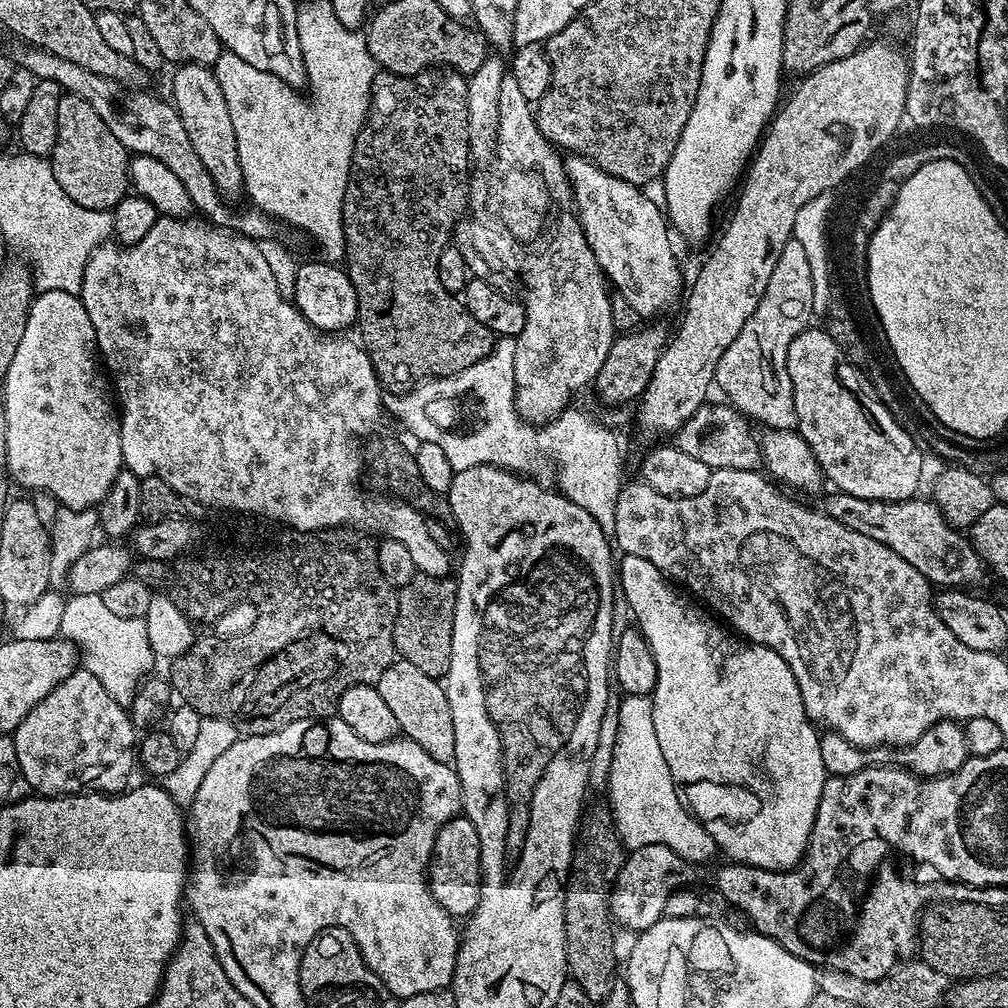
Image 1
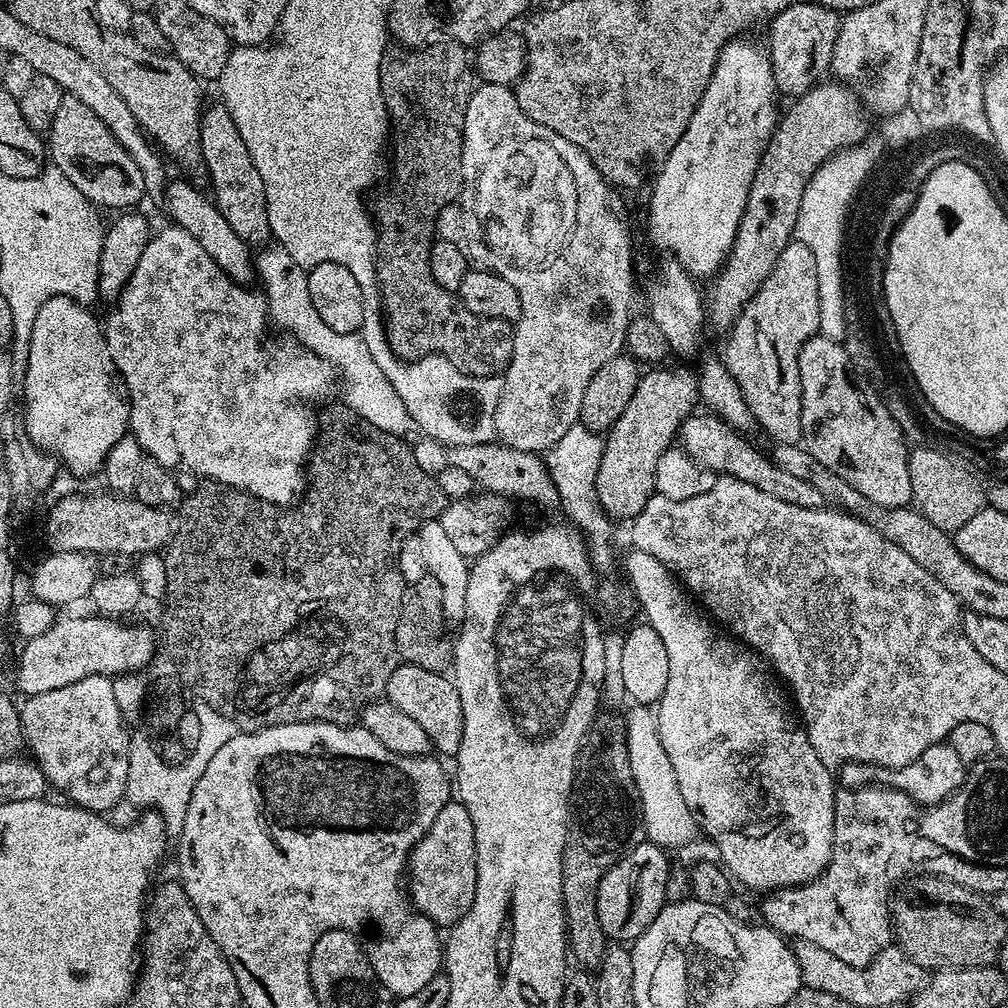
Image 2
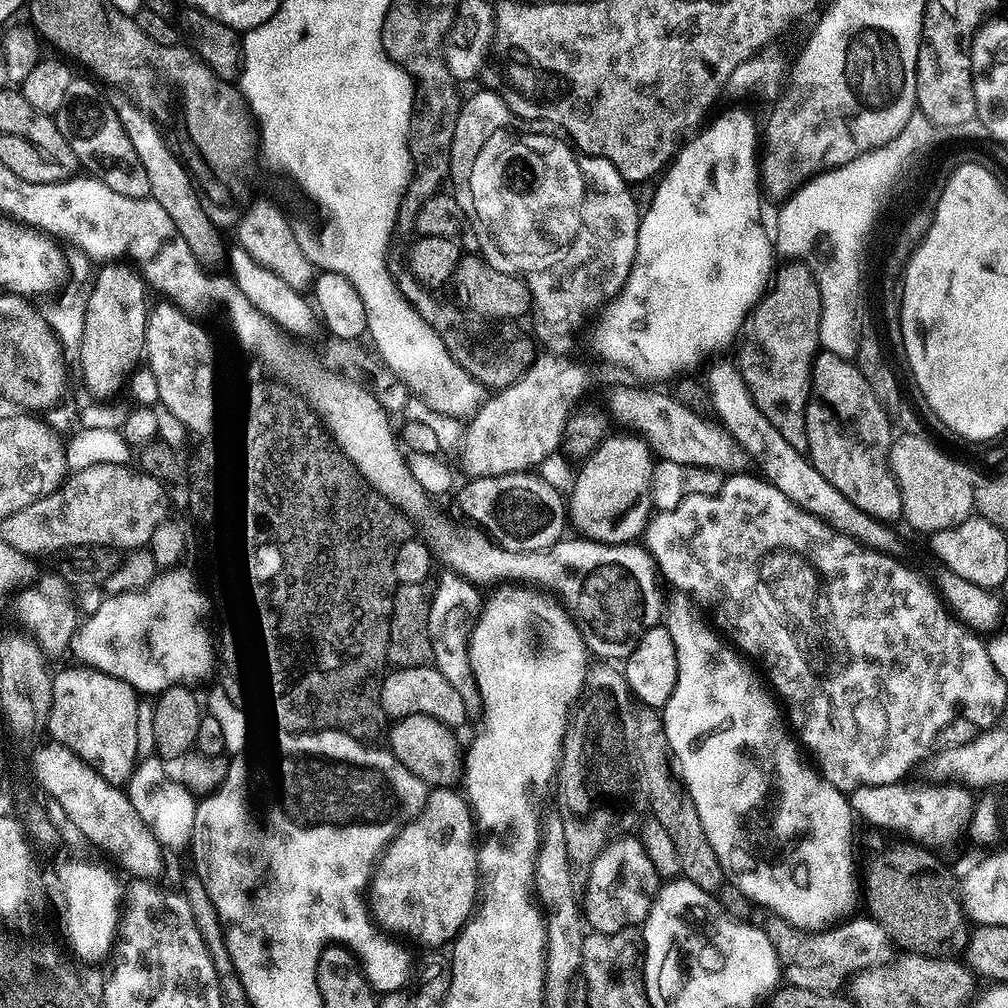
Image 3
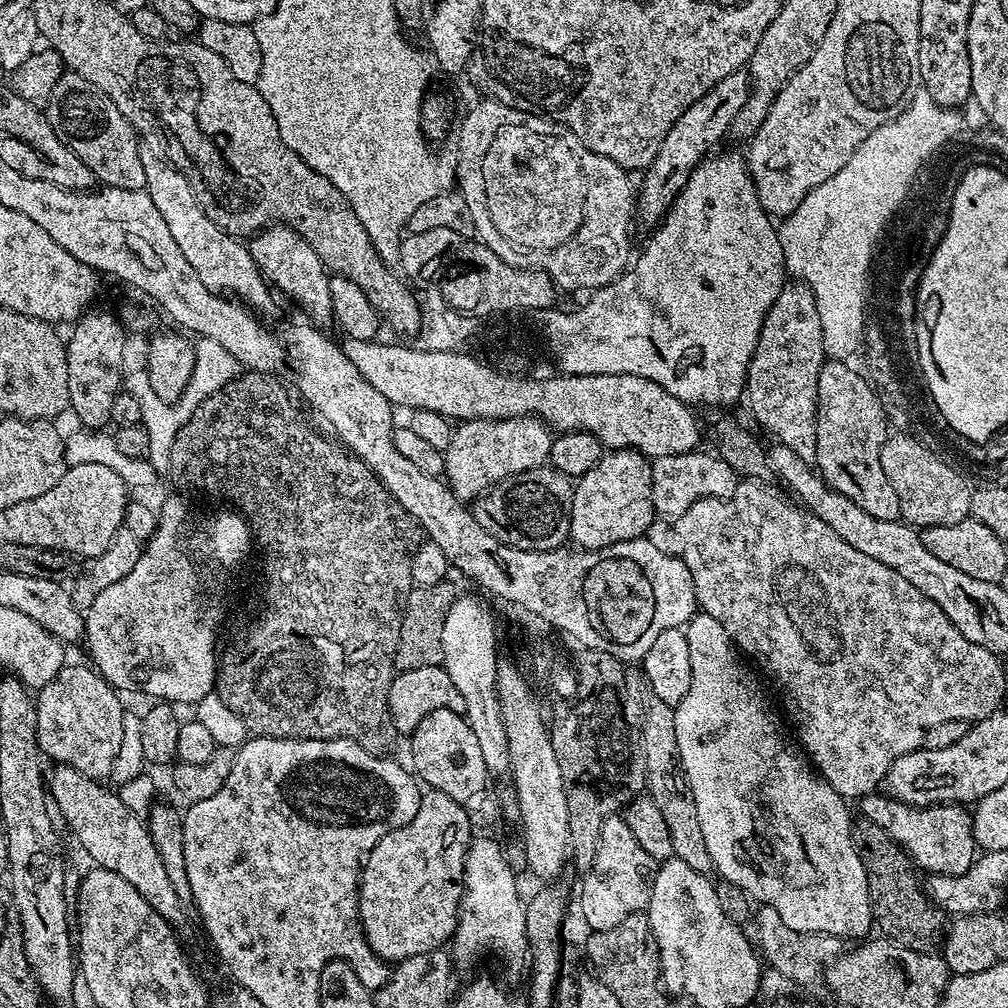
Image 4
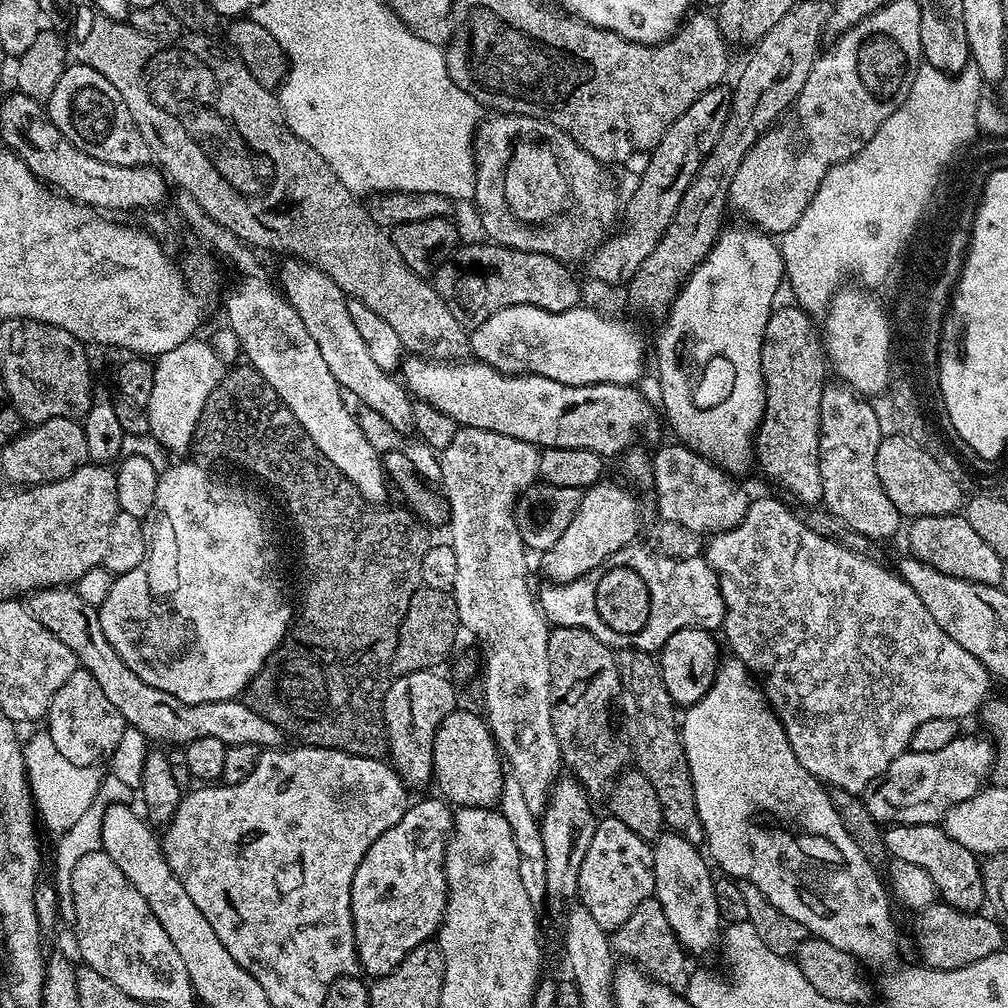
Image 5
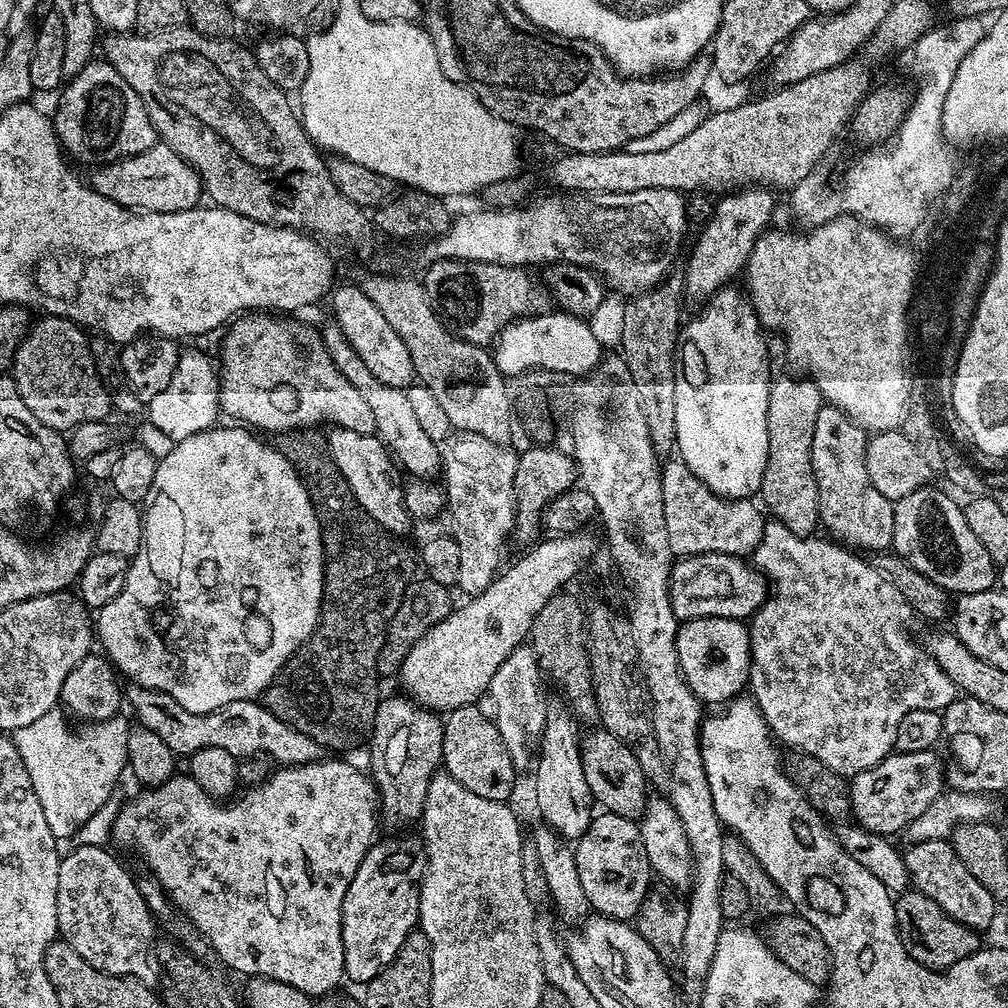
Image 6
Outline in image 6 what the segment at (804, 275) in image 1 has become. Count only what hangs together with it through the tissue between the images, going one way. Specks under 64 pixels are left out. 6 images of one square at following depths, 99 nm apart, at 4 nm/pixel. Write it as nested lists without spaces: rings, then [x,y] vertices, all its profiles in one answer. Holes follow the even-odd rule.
[[[777,375],[772,381],[768,403],[768,457],[762,474],[759,499],[763,507],[781,520],[794,534],[811,537],[820,524],[818,486],[812,465],[814,426],[822,407],[822,397],[815,380]]]

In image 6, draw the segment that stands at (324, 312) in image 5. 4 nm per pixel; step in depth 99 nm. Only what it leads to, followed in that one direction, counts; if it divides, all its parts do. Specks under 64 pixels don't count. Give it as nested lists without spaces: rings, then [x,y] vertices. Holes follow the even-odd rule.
[[[329,322],[325,328],[322,328],[322,335],[332,364],[338,366],[338,370],[342,370],[346,382],[350,382],[354,386],[354,390],[358,390],[358,394],[362,394],[362,398],[366,398],[370,410],[374,410],[376,435],[383,440],[393,457],[399,461],[403,471],[405,473],[410,472],[409,475],[414,478],[435,477],[435,472],[437,475],[442,468],[440,448],[437,441],[430,439],[423,432],[422,425],[419,424],[413,408],[410,407],[407,391],[378,382],[378,378],[374,378],[374,374],[370,374],[366,362],[362,362],[362,358],[358,358],[358,350],[354,350],[354,346],[350,346],[350,342],[346,340],[346,334],[335,322]]]

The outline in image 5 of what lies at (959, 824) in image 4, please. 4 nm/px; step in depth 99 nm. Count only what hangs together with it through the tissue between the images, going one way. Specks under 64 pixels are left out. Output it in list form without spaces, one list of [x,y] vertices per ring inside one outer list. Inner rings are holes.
[[[893,823],[883,829],[884,846],[889,857],[906,862],[914,862],[914,866],[922,866],[930,878],[934,878],[939,899],[945,904],[954,906],[963,912],[980,912],[985,907],[984,879],[980,873],[982,864],[975,852],[966,850],[962,842],[954,842],[951,837],[945,834],[943,827],[939,823],[928,825],[904,825]]]

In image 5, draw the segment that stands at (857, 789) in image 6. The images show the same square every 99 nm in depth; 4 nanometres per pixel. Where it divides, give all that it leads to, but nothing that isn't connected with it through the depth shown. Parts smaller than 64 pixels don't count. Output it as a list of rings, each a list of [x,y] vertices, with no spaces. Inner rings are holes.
[[[961,734],[954,742],[942,746],[942,750],[918,752],[909,750],[896,756],[887,771],[870,782],[870,786],[863,795],[862,799],[867,809],[870,810],[871,816],[881,824],[928,825],[939,823],[945,813],[958,802],[976,796],[989,779],[995,760],[995,745],[991,739],[983,739],[979,740],[976,736]]]

